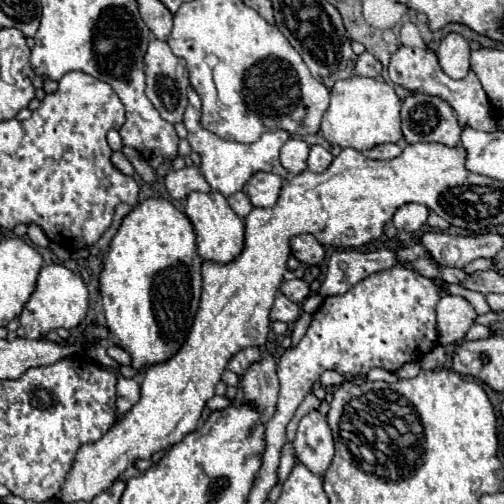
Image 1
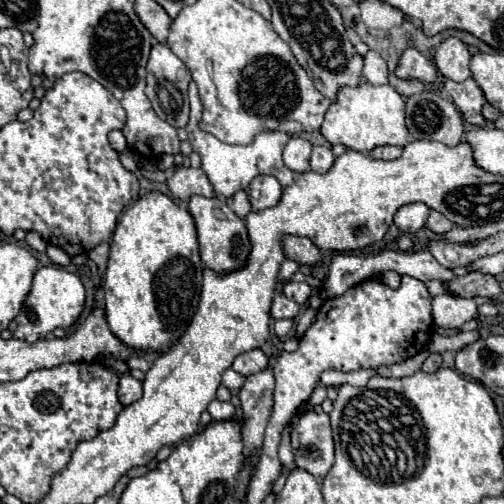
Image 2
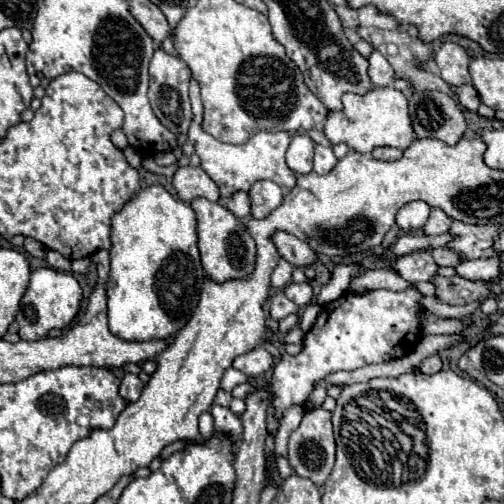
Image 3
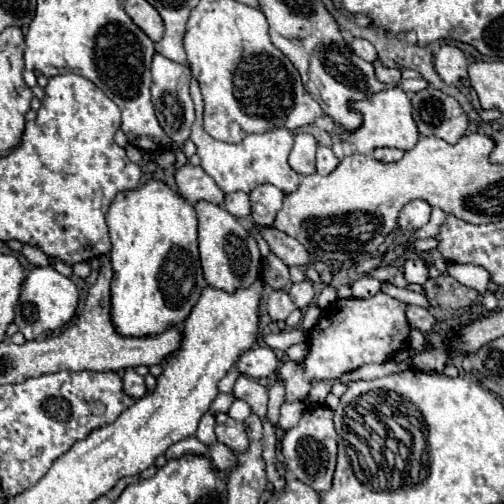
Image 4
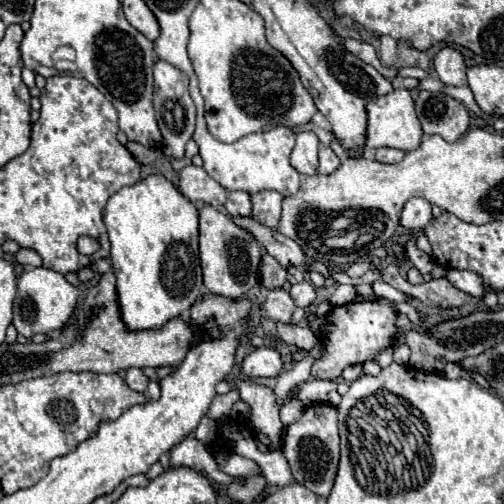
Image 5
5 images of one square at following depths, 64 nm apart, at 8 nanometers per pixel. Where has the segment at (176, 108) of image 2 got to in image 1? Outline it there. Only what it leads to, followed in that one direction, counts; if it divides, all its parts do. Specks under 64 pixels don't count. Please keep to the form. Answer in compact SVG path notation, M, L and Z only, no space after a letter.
M152 40L148 46L148 52L144 56L144 72L146 72L146 96L154 104L154 108L160 112L164 120L170 124L178 124L184 118L184 110L188 106L186 88L188 88L188 72L176 72L180 66L180 58L176 58L170 50L170 46L162 40Z

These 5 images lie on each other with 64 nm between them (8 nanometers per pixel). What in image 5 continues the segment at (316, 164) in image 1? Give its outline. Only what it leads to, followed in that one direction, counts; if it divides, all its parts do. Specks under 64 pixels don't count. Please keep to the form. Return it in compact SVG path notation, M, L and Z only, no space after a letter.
M322 146L320 148L320 174L332 174L338 166L340 166L340 158L334 154L334 150L330 146Z

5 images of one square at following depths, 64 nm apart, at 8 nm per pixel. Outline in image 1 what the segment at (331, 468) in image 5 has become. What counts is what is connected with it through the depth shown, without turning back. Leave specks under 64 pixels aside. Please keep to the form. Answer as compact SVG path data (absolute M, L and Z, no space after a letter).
M318 410L308 412L298 424L292 444L298 462L304 464L310 472L322 476L328 470L328 464L334 456L334 442L324 414L320 414Z

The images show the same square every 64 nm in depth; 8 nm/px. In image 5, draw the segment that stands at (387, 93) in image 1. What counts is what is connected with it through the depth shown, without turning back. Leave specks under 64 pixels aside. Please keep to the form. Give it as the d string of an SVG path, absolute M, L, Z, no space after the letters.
M392 90L386 96L376 98L366 106L368 110L368 130L366 130L366 148L398 148L404 152L416 150L422 144L422 128L414 110L414 100L408 90Z

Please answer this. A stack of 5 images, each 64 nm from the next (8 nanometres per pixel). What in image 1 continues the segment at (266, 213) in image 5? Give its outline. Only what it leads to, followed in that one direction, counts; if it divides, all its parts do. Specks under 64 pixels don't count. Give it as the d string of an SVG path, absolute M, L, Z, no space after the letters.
M256 172L252 180L247 182L242 191L250 196L252 206L268 208L274 206L278 196L280 196L282 180L276 174L266 174L266 172Z

